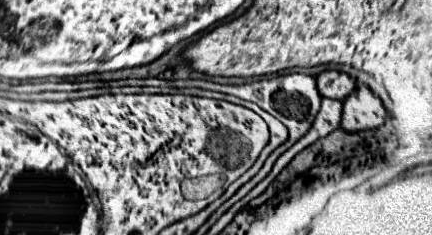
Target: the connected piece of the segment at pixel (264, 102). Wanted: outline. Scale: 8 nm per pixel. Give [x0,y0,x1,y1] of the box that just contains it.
[127,73,321,202]

